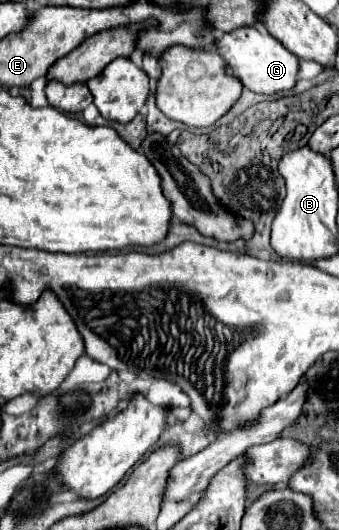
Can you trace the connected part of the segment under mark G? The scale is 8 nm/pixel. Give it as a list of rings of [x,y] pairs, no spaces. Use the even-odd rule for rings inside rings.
[[[242,27],[230,33],[224,33],[216,41],[218,53],[228,63],[228,73],[240,77],[246,89],[262,95],[284,95],[296,87],[300,63],[298,57],[292,55],[280,41],[276,41],[262,27]]]

